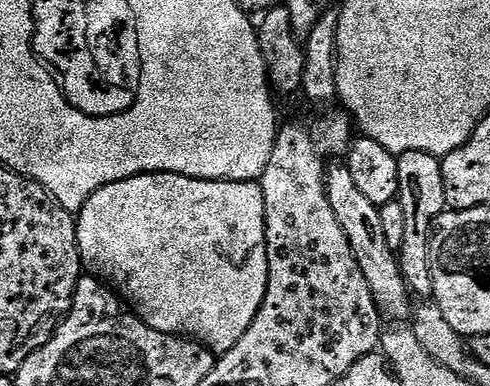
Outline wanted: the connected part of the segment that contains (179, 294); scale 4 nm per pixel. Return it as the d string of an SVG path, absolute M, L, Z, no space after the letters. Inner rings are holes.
M154 171L152 175L136 175L130 179L123 181L115 181L111 185L107 185L103 189L99 189L87 201L87 205L83 205L83 209L76 212L77 220L77 240L79 241L79 253L81 254L82 268L93 278L101 280L102 283L108 285L124 302L134 315L138 315L151 329L155 329L159 333L167 333L168 335L180 335L186 339L195 339L198 343L209 348L214 356L220 357L227 354L231 349L235 349L235 345L239 345L243 333L247 333L247 329L251 329L251 321L255 321L255 317L259 313L259 309L263 305L263 297L267 293L267 281L269 280L269 266L267 265L267 241L265 240L265 202L263 201L263 189L260 182L251 183L227 183L224 179L192 179L191 177L183 177L175 173L167 173L166 171Z

